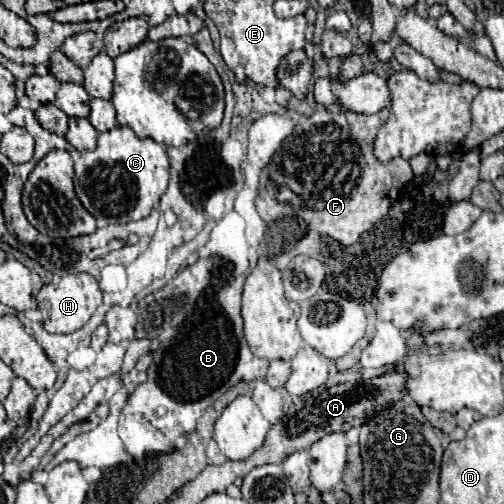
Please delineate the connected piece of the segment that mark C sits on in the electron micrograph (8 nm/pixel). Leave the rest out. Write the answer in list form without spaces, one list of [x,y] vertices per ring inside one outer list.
[[[114,127],[110,131],[98,133],[98,147],[94,151],[82,151],[80,159],[74,163],[74,189],[88,213],[96,219],[106,219],[108,223],[130,223],[150,215],[152,205],[160,201],[168,187],[168,155],[166,147],[152,139],[138,139],[128,127]]]

